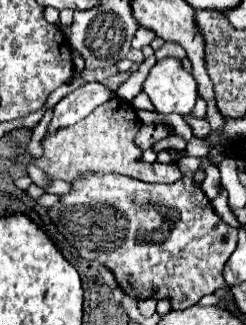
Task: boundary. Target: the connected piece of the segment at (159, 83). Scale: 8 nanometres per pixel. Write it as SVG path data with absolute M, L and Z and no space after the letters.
M164 58L156 62L144 80L144 92L150 96L160 114L190 114L198 100L192 74L186 72L176 58Z

